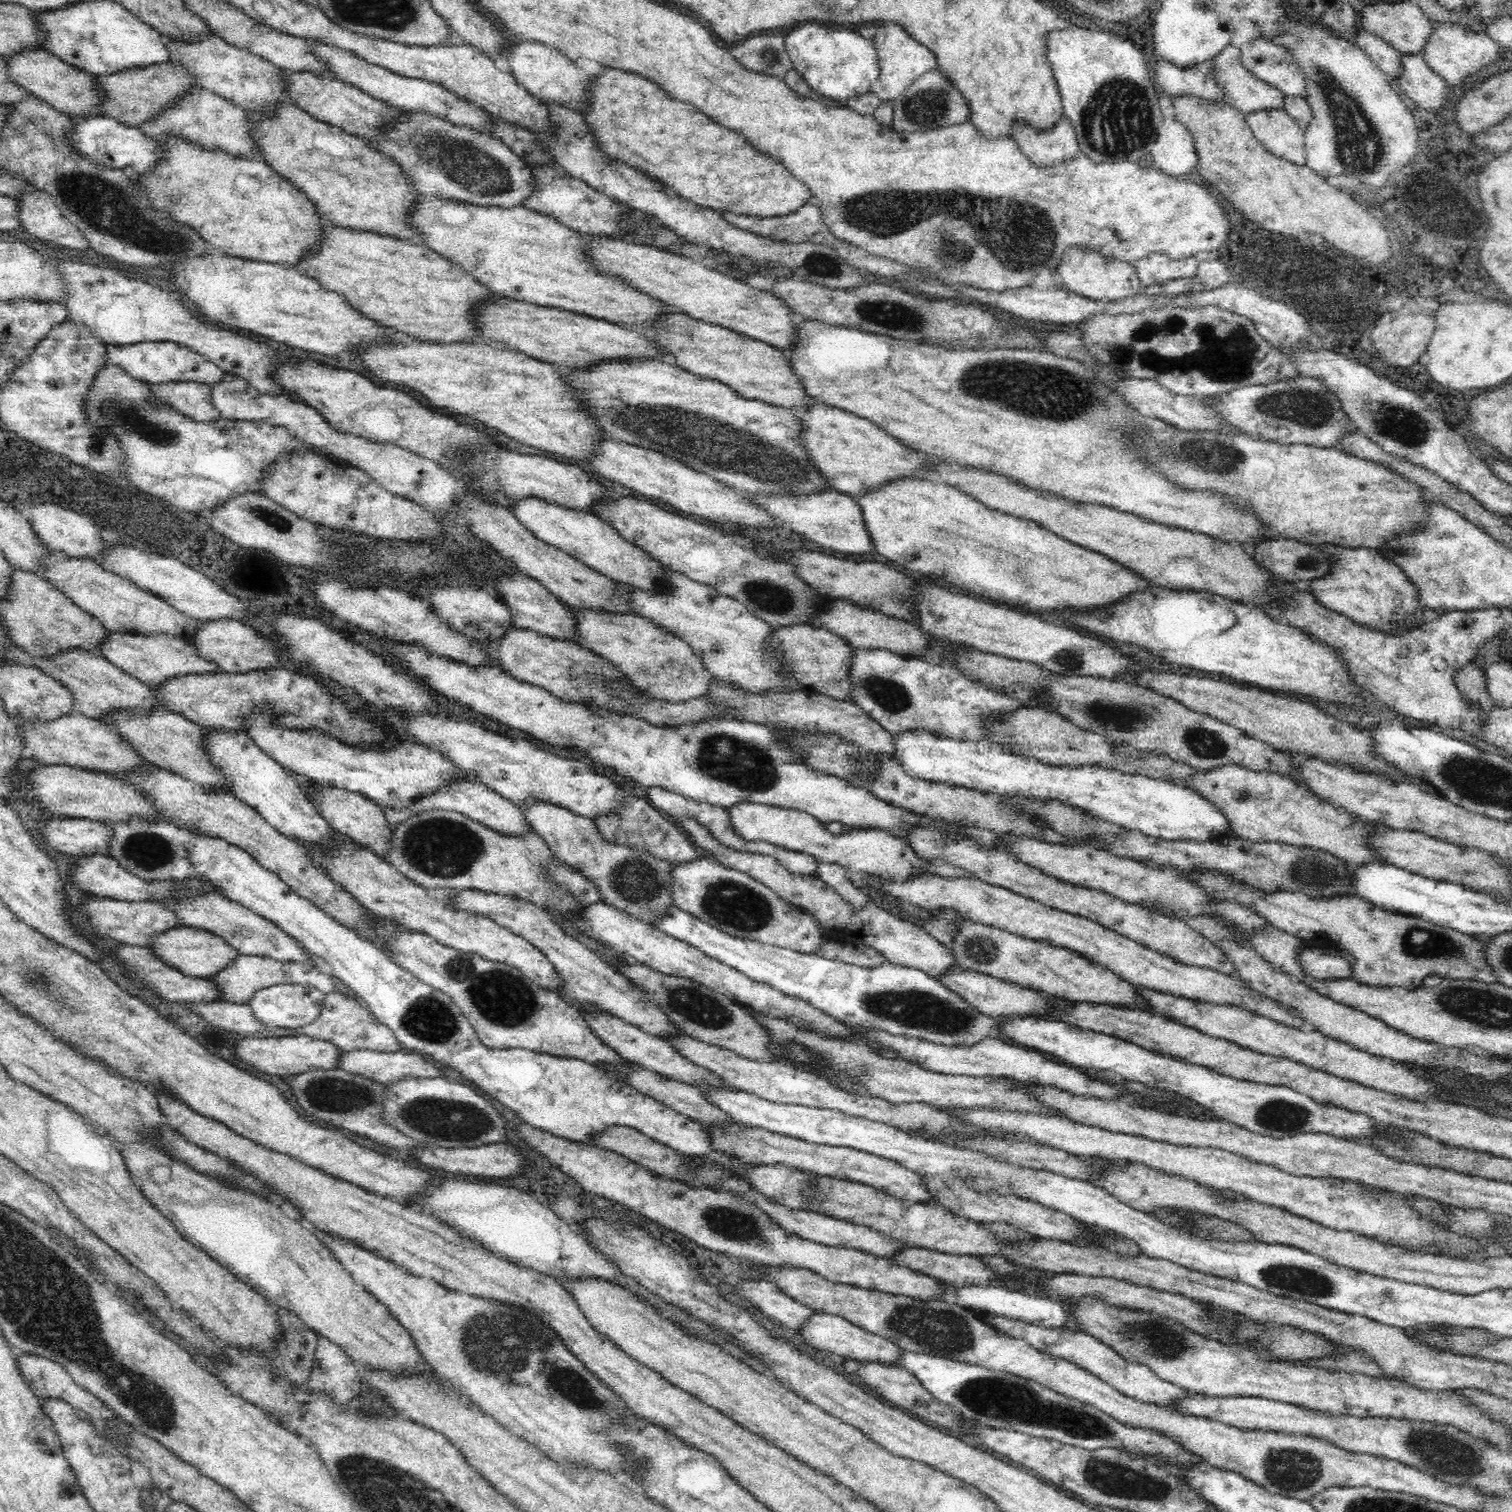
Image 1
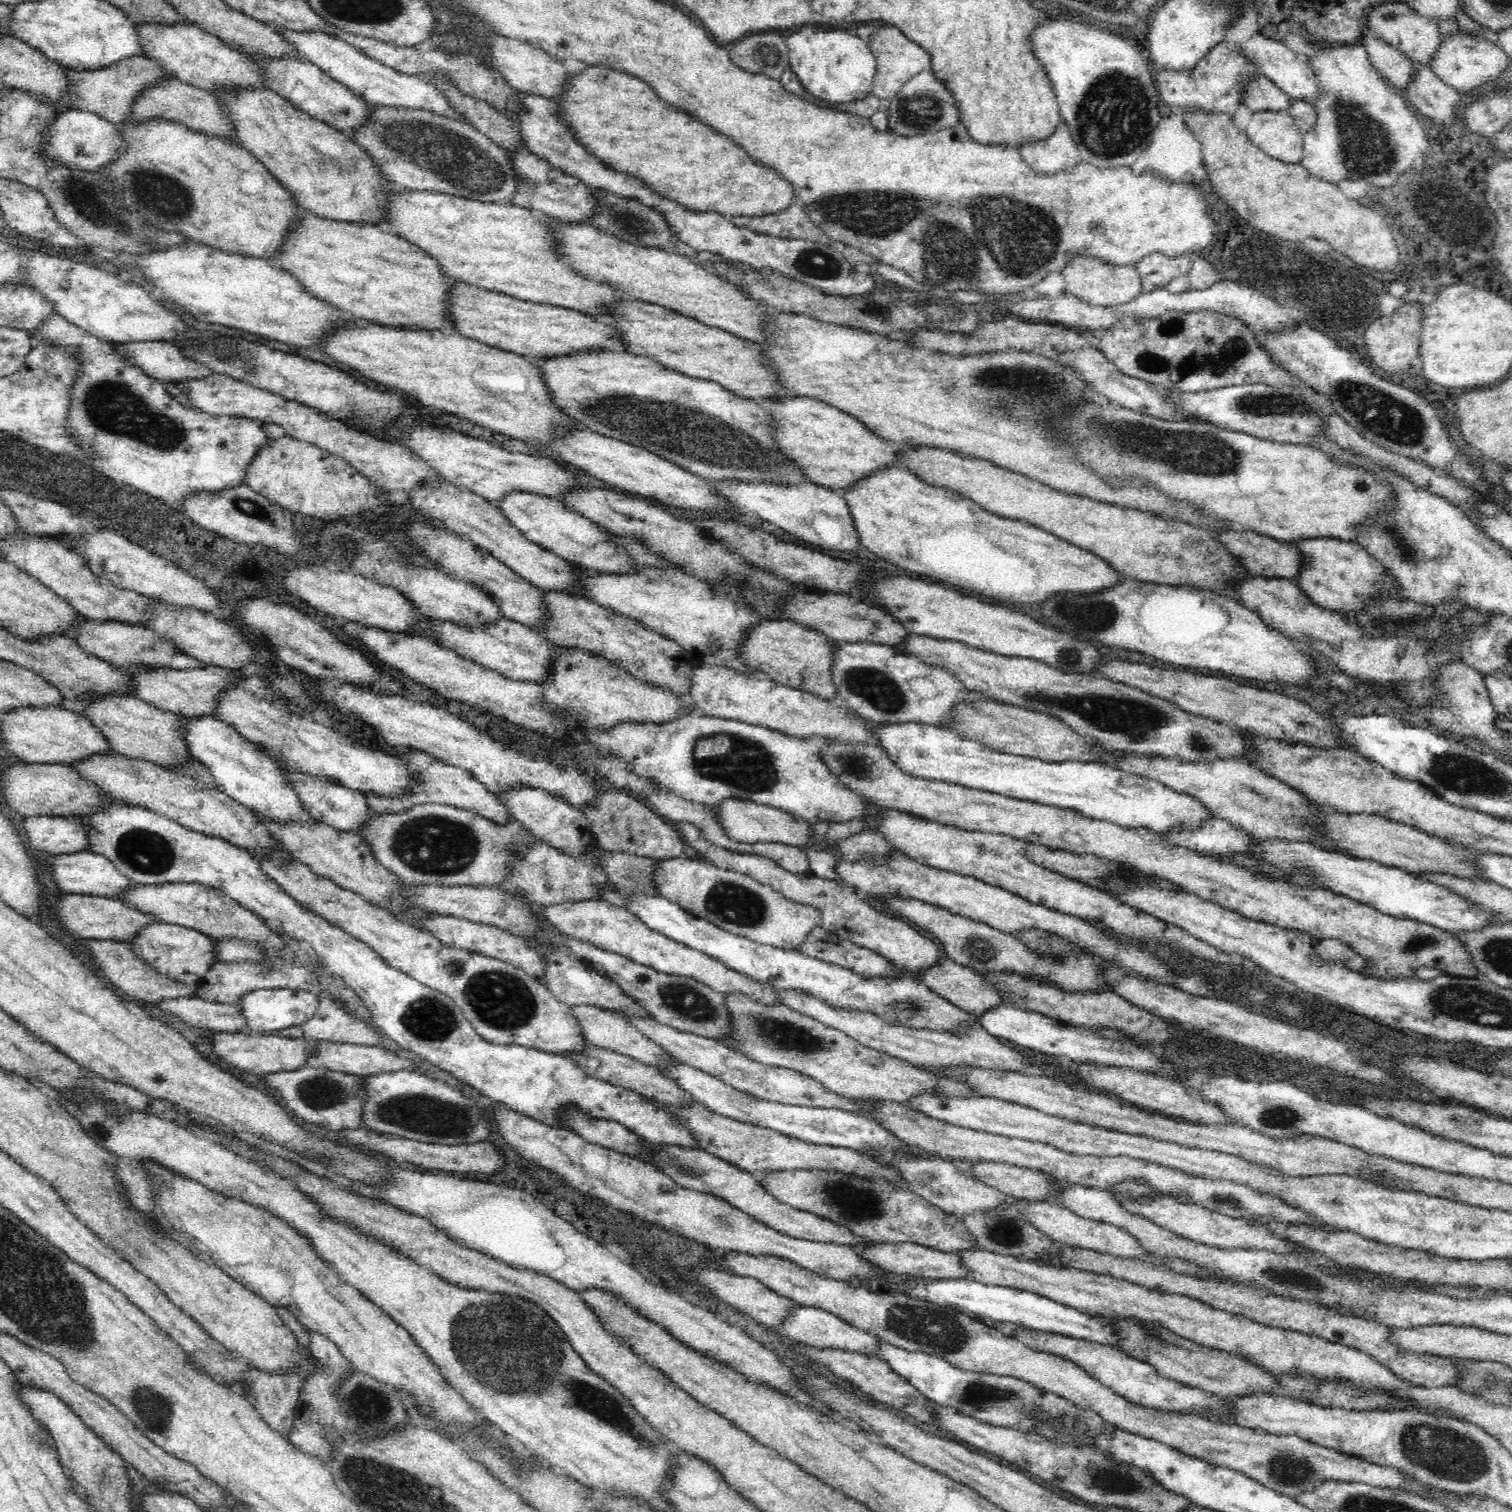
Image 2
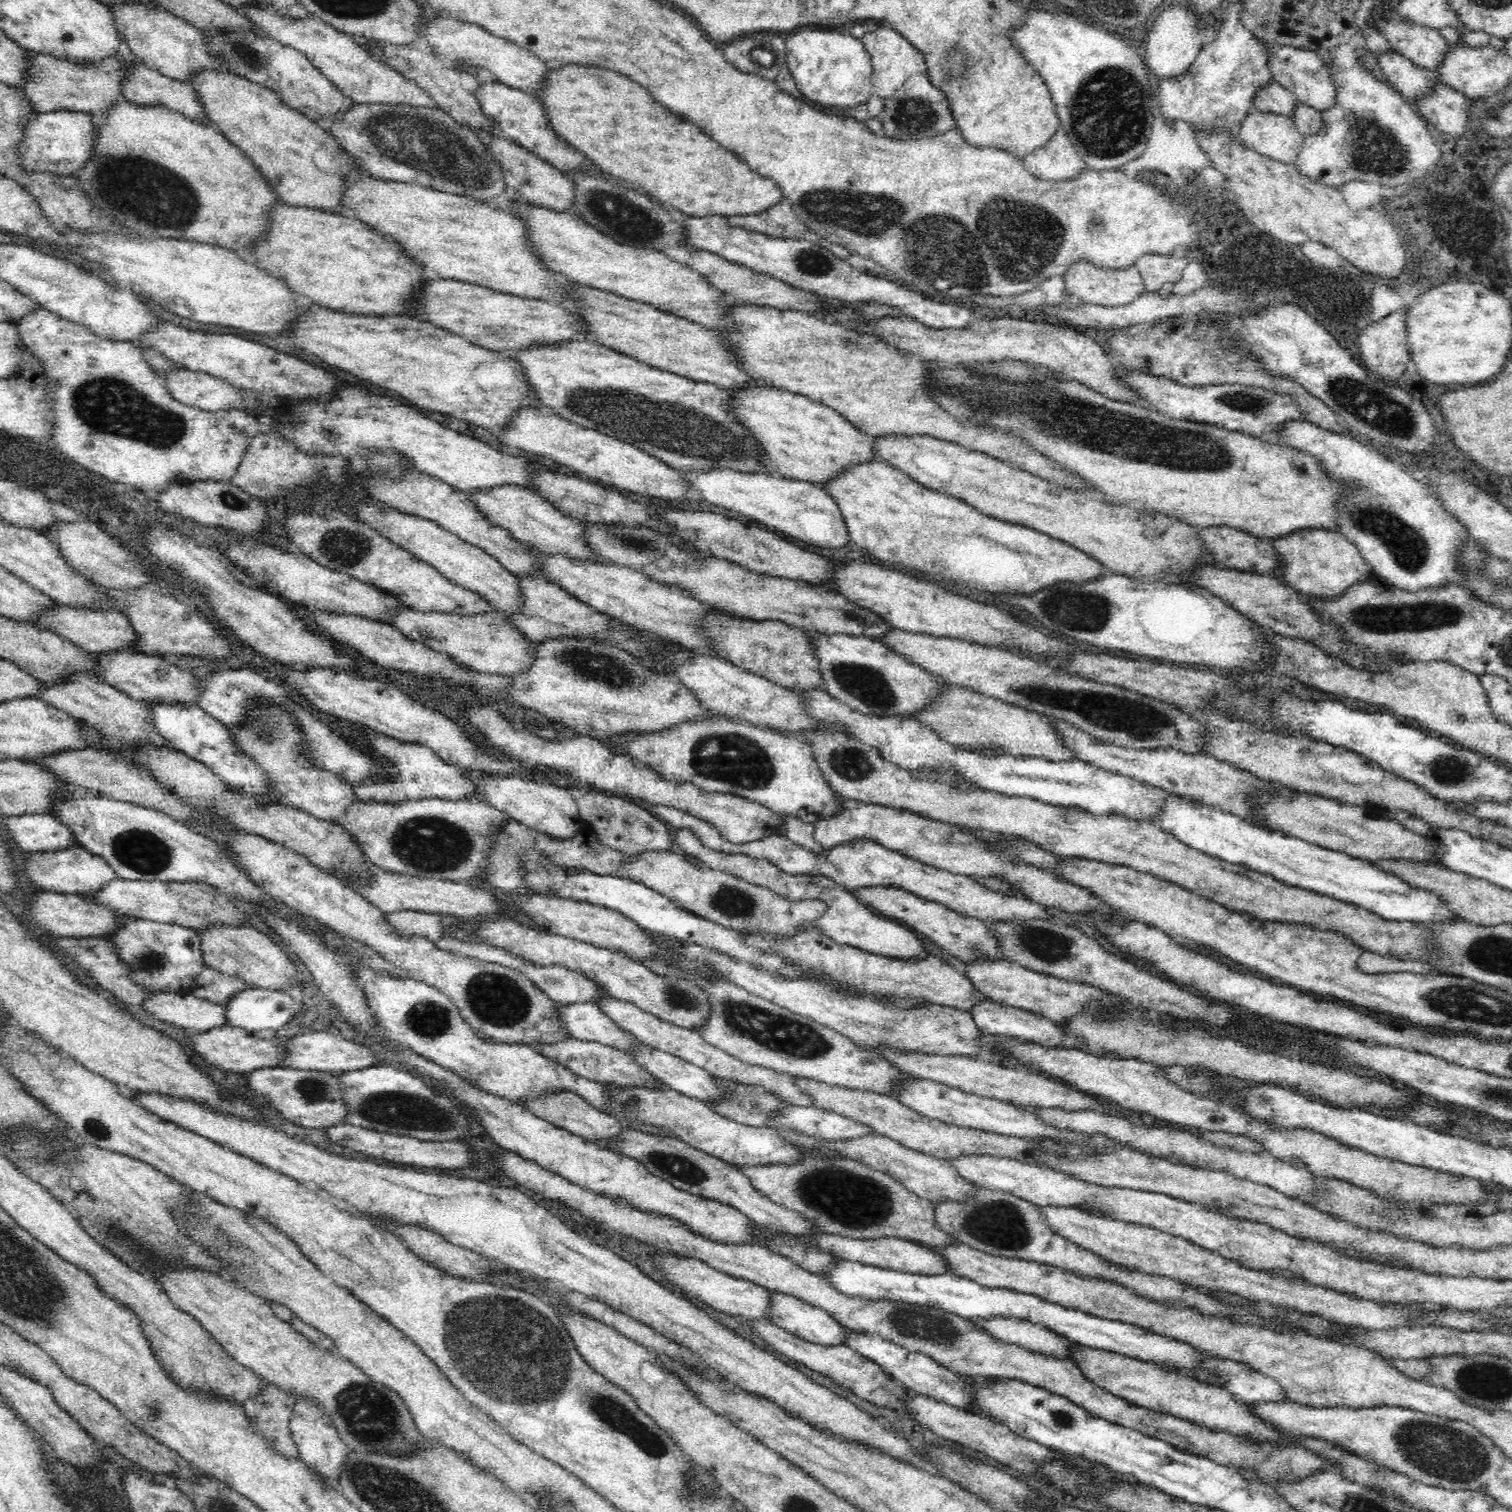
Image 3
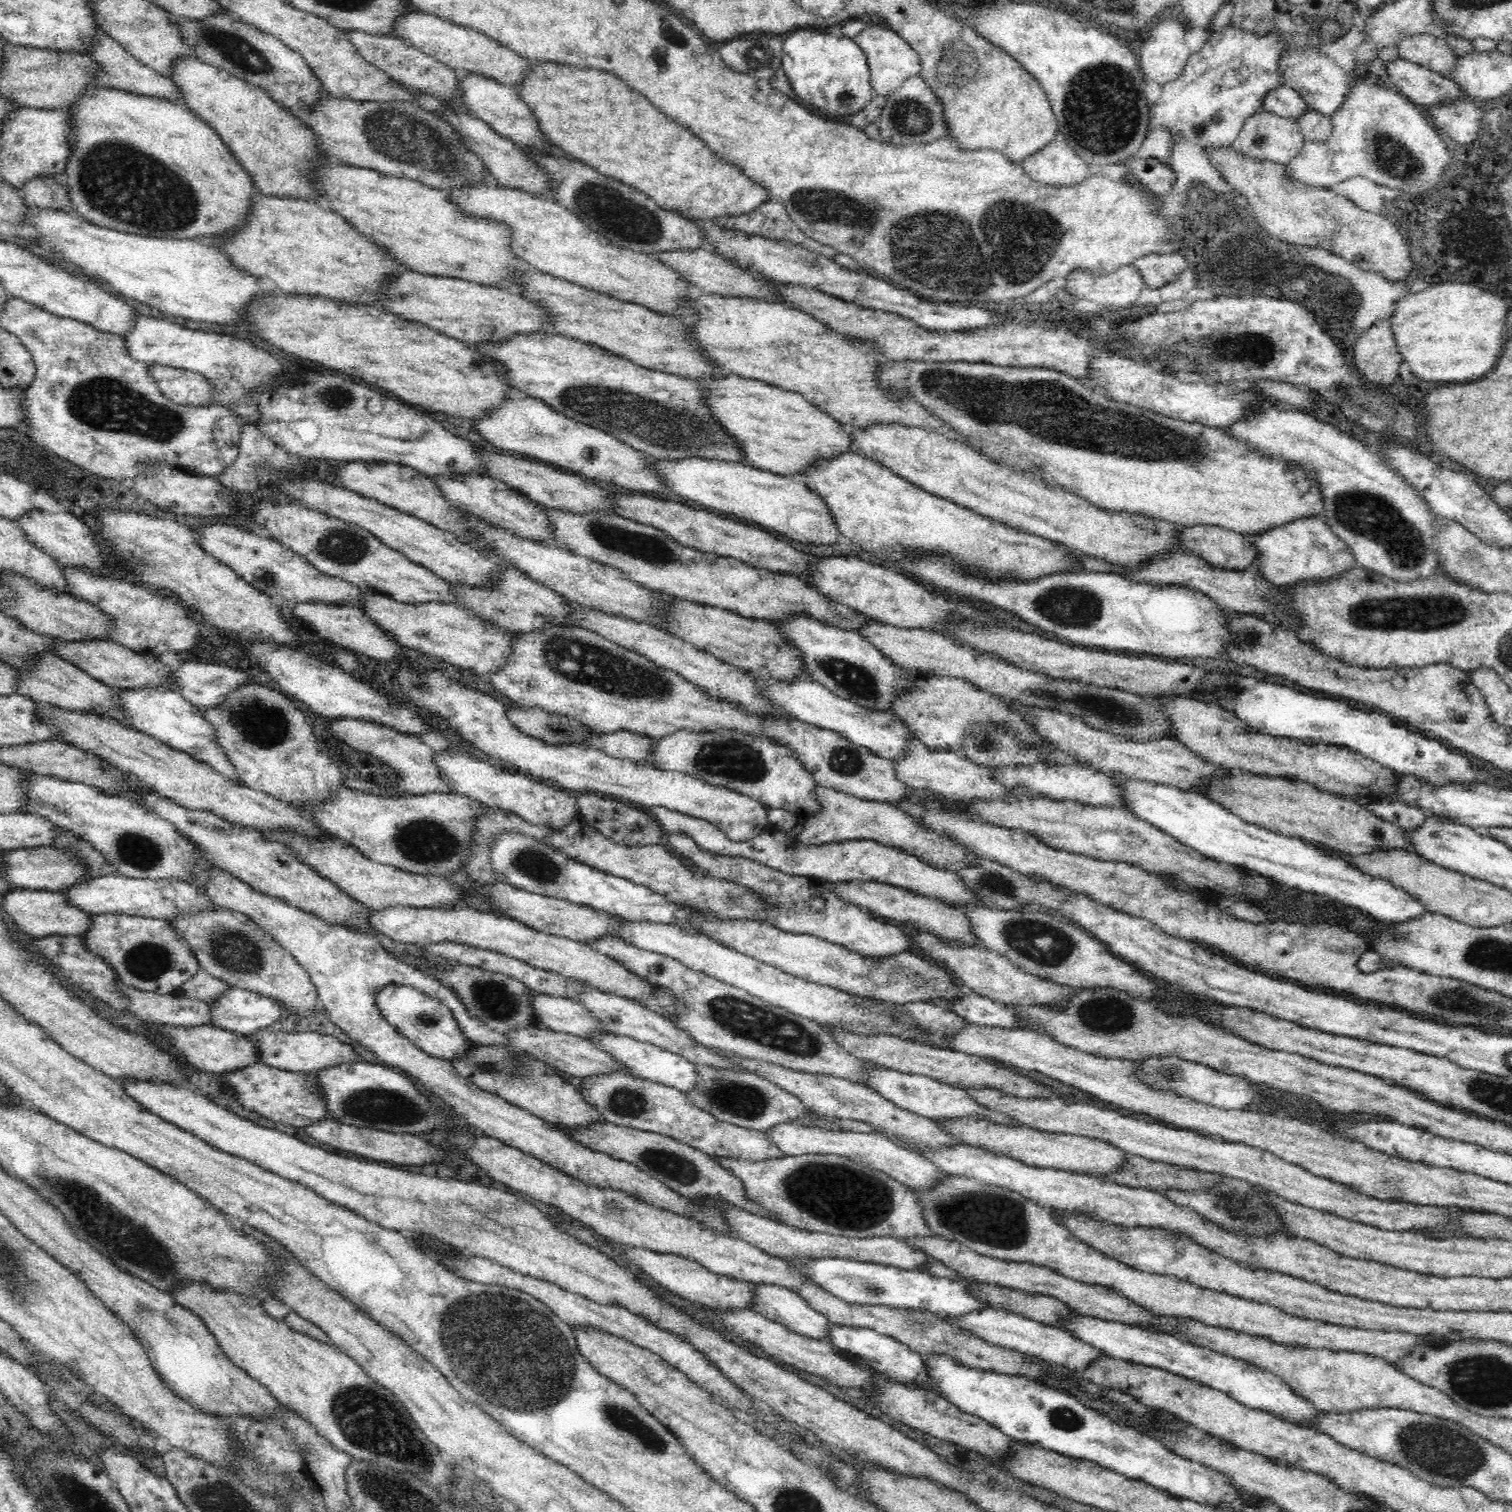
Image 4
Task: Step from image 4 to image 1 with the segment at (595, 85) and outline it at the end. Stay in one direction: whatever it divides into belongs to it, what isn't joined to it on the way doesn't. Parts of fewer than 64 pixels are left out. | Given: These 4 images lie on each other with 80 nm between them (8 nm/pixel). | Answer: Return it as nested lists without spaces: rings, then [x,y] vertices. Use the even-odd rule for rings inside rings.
[[[606,70],[606,74],[596,80],[593,90],[590,112],[582,116],[593,126],[602,151],[646,171],[648,175],[674,188],[679,196],[690,202],[719,212],[728,211],[766,218],[794,214],[814,199],[810,186],[800,182],[796,175],[780,162],[780,158],[756,150],[742,136],[742,132],[716,124],[704,111],[694,108],[684,100],[670,98],[664,88],[640,74]]]

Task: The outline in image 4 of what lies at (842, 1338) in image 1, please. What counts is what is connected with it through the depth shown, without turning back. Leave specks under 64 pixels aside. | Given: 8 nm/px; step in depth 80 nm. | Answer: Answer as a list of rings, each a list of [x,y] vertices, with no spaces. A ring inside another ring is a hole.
[[[753,1284],[757,1292],[757,1304],[754,1312],[783,1324],[812,1340],[832,1338],[833,1322],[821,1312],[808,1305],[796,1292],[773,1284]]]

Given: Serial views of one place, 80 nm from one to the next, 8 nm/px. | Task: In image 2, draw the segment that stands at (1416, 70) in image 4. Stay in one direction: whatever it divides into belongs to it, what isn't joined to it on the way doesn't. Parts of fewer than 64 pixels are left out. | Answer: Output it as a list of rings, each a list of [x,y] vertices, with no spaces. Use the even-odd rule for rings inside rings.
[[[1364,32],[1357,43],[1362,44],[1370,57],[1375,69],[1386,77],[1386,81],[1392,87],[1398,87],[1402,91],[1412,80],[1412,62],[1408,57],[1403,56],[1385,40]]]

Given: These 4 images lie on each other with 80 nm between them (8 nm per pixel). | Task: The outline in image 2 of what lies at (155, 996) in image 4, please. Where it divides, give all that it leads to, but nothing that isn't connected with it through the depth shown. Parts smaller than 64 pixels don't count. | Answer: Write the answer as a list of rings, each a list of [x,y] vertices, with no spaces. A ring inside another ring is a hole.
[[[176,998],[157,1003],[160,1010],[181,1018],[182,1021],[201,1030],[222,1033],[254,1033],[242,1005],[222,1004],[200,998]]]

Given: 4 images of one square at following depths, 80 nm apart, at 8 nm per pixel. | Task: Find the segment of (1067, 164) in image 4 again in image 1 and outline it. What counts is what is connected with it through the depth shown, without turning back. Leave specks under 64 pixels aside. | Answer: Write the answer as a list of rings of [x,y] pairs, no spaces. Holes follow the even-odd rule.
[[[1066,118],[1048,129],[1034,128],[1025,120],[1016,120],[1010,135],[1034,164],[1050,166],[1080,152],[1075,127]]]

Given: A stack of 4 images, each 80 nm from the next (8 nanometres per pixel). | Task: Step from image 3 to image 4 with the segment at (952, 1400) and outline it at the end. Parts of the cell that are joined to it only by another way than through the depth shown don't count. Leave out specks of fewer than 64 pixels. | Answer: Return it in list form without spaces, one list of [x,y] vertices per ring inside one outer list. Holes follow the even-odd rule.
[[[832,1324],[832,1338],[830,1338],[830,1342],[842,1350],[858,1356],[860,1360],[864,1360],[864,1364],[869,1364],[873,1370],[884,1374],[890,1379],[904,1384],[911,1384],[911,1386],[916,1388],[922,1388],[936,1396],[942,1394],[942,1391],[932,1383],[930,1369],[928,1369],[926,1361],[922,1359],[922,1355],[911,1351],[905,1344],[896,1342],[889,1336],[874,1332],[868,1328],[852,1328],[840,1324]]]

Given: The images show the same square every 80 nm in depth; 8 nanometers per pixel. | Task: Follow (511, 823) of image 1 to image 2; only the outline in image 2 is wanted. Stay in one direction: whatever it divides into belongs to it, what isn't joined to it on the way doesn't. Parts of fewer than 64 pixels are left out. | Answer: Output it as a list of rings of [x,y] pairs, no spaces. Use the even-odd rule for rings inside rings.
[[[410,749],[408,757],[410,757],[410,763],[416,771],[416,777],[420,777],[420,784],[410,794],[404,794],[400,798],[385,798],[385,796],[378,798],[378,796],[364,792],[368,806],[372,807],[377,814],[402,814],[414,806],[420,806],[420,804],[441,804],[442,806],[454,806],[467,810],[471,814],[490,821],[490,823],[500,825],[500,827],[506,827],[515,822],[516,819],[510,813],[506,801],[502,801],[495,792],[490,792],[486,785],[476,780],[467,770],[444,764],[427,752],[418,749]]]

